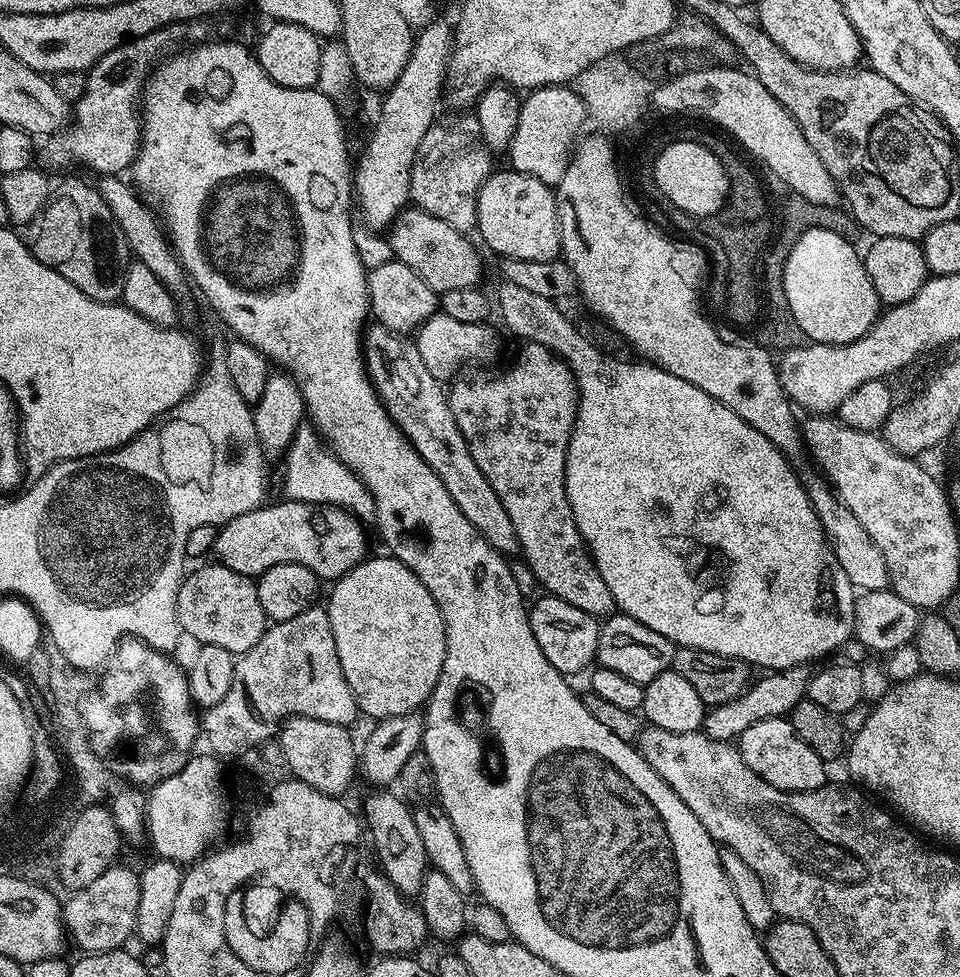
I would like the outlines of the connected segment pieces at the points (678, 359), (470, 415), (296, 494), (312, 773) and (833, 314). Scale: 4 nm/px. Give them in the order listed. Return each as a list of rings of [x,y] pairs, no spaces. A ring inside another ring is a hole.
[[[584,134],[576,140],[568,168],[554,187],[562,258],[574,274],[585,306],[598,319],[605,320],[640,355],[637,357],[690,382],[690,386],[698,386],[698,390],[706,390],[710,398],[722,402],[722,406],[734,410],[738,418],[761,432],[787,461],[805,459],[802,428],[798,420],[796,424],[794,405],[784,393],[773,353],[755,342],[731,344],[716,333],[715,326],[700,313],[700,283],[705,283],[710,268],[705,251],[684,238],[668,240],[666,233],[659,232],[646,217],[632,209],[631,202],[624,197],[624,184],[616,169],[613,141],[607,135],[597,135]]]
[[[531,342],[519,346],[520,353],[513,358],[509,368],[488,372],[485,376],[472,376],[469,380],[453,379],[447,389],[450,414],[454,414],[454,422],[458,422],[458,430],[462,430],[466,446],[470,446],[470,458],[474,458],[478,470],[486,474],[486,482],[494,486],[498,502],[502,502],[506,514],[510,514],[514,534],[518,534],[522,560],[533,571],[537,585],[549,596],[557,596],[562,602],[570,602],[570,606],[578,606],[578,610],[586,614],[604,618],[616,608],[616,603],[610,594],[610,586],[606,586],[602,574],[598,574],[598,566],[594,566],[592,555],[574,522],[564,485],[566,450],[576,425],[580,401],[576,379],[568,363],[546,346]]]
[[[301,426],[294,434],[284,463],[284,492],[290,500],[307,504],[332,504],[336,508],[345,508],[361,522],[376,519],[376,503],[366,490],[366,486],[337,458],[332,449],[324,443],[319,432],[311,426]]]
[[[289,716],[278,732],[278,739],[284,755],[284,768],[295,779],[306,782],[314,790],[327,796],[345,795],[344,791],[358,774],[358,744],[352,741],[347,727],[334,722],[322,722],[318,718]]]
[[[805,227],[797,238],[796,244],[789,250],[784,260],[784,286],[790,312],[798,326],[806,330],[809,341],[817,344],[849,344],[867,334],[882,312],[874,282],[864,269],[861,253],[851,244],[848,236],[836,233],[832,229]]]

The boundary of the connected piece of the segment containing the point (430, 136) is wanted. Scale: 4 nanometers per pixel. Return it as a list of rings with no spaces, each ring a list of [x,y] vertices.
[[[448,114],[445,118],[437,119],[436,123],[426,130],[426,138],[422,138],[422,146],[418,146],[418,154],[414,158],[414,166],[410,170],[410,190],[408,195],[415,207],[434,214],[434,218],[442,218],[442,222],[450,222],[454,230],[465,234],[476,228],[478,214],[478,194],[488,177],[494,171],[492,159],[494,153],[486,146],[480,133],[480,127],[472,114]]]

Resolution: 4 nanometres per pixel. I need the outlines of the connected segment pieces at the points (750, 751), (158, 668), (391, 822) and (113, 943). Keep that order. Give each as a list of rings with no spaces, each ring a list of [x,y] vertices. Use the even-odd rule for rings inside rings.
[[[779,716],[778,718],[766,718],[762,722],[754,722],[738,738],[738,747],[742,762],[758,774],[770,786],[774,786],[783,792],[809,792],[825,787],[824,768],[826,761],[818,758],[798,734],[794,734],[794,726],[791,719]]]
[[[126,638],[126,650],[124,654],[118,654],[118,658],[129,657],[130,662],[126,662],[126,668],[136,672],[139,680],[150,680],[156,686],[158,696],[158,716],[162,716],[162,724],[168,730],[168,738],[172,738],[172,754],[160,754],[156,762],[148,762],[148,766],[134,766],[134,778],[131,783],[136,786],[151,786],[157,784],[160,780],[170,778],[177,772],[187,759],[186,753],[192,746],[196,736],[200,732],[200,722],[198,716],[195,716],[196,708],[192,702],[192,696],[189,694],[187,675],[182,668],[171,664],[167,655],[161,654],[155,648],[144,644],[141,640],[135,638]],[[130,652],[130,654],[126,654]]]
[[[372,790],[364,800],[362,824],[367,835],[368,832],[372,835],[379,871],[392,883],[394,890],[409,898],[419,897],[422,878],[430,871],[430,865],[426,846],[422,846],[422,837],[418,835],[418,826],[414,826],[412,808],[403,804],[391,790]]]
[[[113,866],[106,869],[90,886],[77,888],[69,900],[62,904],[64,927],[67,935],[77,944],[84,954],[93,952],[115,952],[123,949],[129,939],[133,939],[138,918],[138,894],[140,878],[128,868]]]

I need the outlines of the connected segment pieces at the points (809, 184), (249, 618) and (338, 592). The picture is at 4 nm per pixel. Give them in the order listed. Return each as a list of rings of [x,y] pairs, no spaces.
[[[700,66],[693,71],[673,75],[665,84],[660,82],[655,85],[657,104],[665,105],[672,114],[689,108],[690,111],[713,120],[718,127],[729,132],[724,131],[737,145],[763,156],[773,171],[773,177],[789,184],[801,196],[801,201],[837,207],[841,199],[840,190],[836,187],[834,178],[830,178],[826,166],[822,166],[822,158],[814,154],[814,146],[806,142],[806,134],[802,134],[798,122],[794,122],[782,102],[778,102],[774,94],[770,94],[770,90],[766,90],[766,86],[762,86],[762,82],[758,82],[751,71],[743,71]]]
[[[218,562],[204,564],[180,581],[176,617],[185,637],[193,636],[197,645],[223,646],[243,654],[259,642],[266,627],[262,602],[258,602],[256,580],[243,576]]]
[[[391,554],[383,555],[369,555],[335,581],[326,601],[342,674],[346,674],[346,682],[350,682],[357,709],[363,715],[365,712],[373,716],[371,719],[376,722],[423,709],[432,696],[438,674],[442,674],[442,662],[446,658],[446,634],[438,602],[434,602],[430,590],[422,586],[403,562]]]

